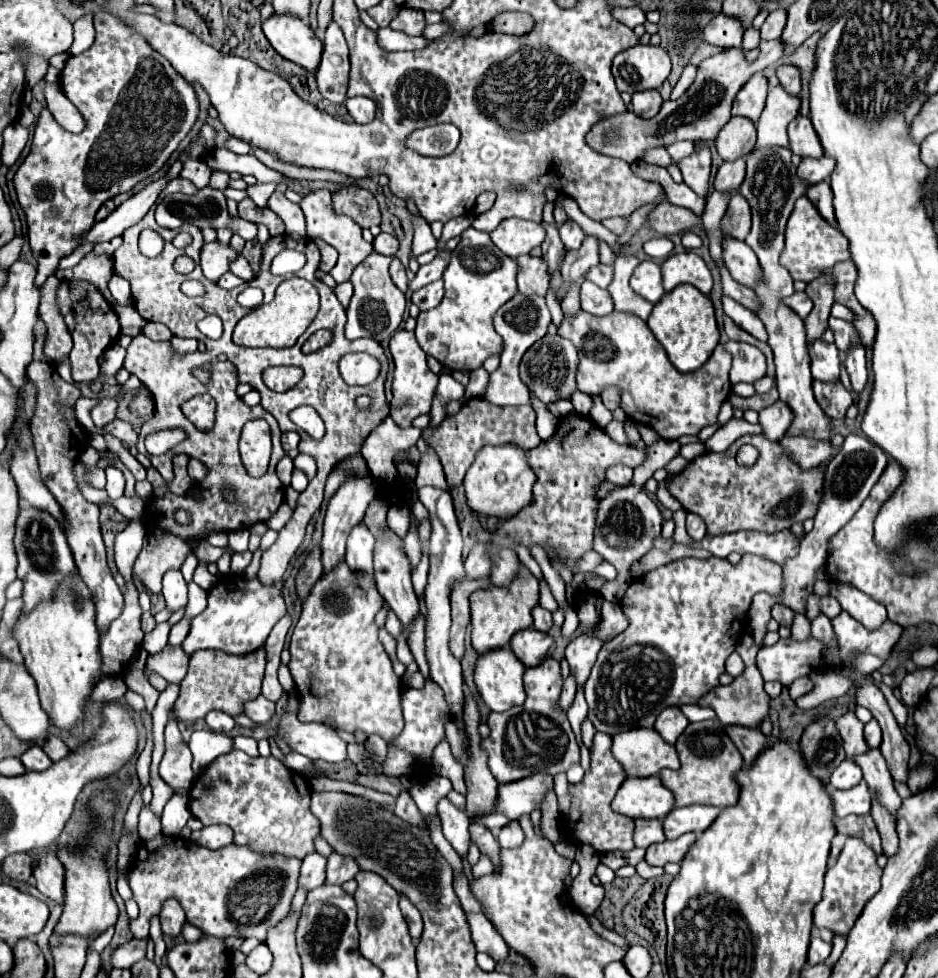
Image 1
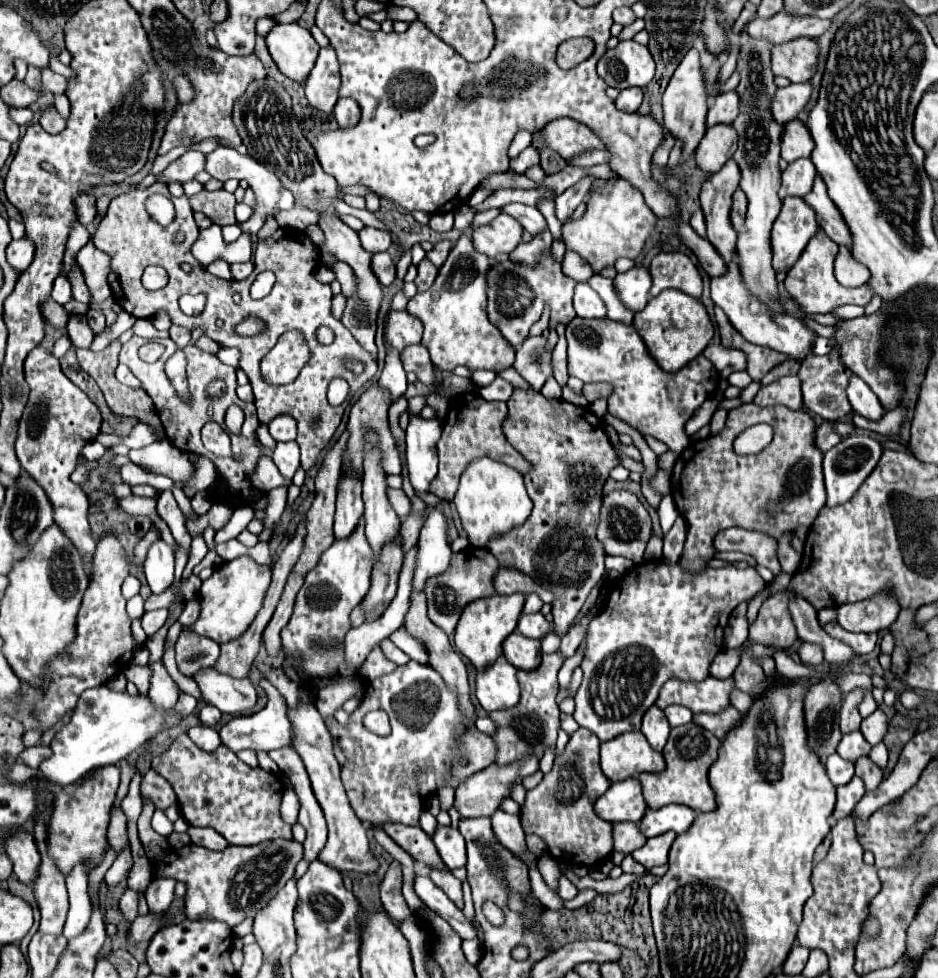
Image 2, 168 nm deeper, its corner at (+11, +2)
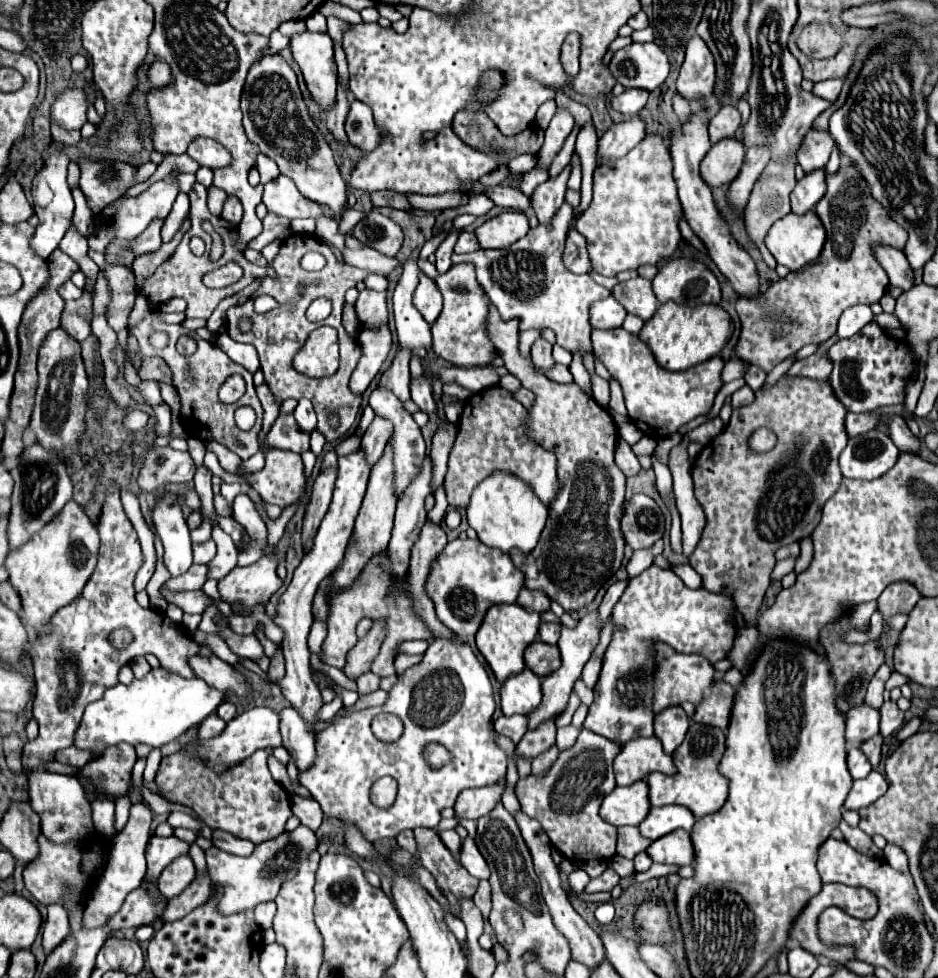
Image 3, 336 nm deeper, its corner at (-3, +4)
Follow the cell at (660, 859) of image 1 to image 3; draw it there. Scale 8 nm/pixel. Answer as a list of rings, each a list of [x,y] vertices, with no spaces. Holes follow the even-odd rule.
[[[684,830],[670,832],[668,836],[654,840],[646,852],[658,864],[676,864],[676,866],[694,864],[692,840],[690,840],[690,834]]]

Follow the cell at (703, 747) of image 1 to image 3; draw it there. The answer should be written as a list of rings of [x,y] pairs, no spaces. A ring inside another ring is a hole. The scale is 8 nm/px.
[[[692,724],[684,742],[672,754],[672,760],[678,768],[674,776],[666,776],[660,772],[652,772],[648,776],[648,798],[652,806],[666,806],[666,804],[680,804],[686,806],[696,818],[714,814],[722,808],[728,796],[728,780],[718,772],[718,764],[722,760],[726,746],[724,746],[724,732],[714,726],[706,724]]]

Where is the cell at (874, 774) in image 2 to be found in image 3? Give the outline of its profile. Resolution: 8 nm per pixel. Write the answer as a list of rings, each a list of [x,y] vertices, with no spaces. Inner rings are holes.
[[[880,734],[872,736],[872,740],[866,740],[860,748],[862,748],[862,752],[868,756],[870,764],[876,768],[878,762],[880,762],[880,756],[882,756],[882,736],[880,736]]]

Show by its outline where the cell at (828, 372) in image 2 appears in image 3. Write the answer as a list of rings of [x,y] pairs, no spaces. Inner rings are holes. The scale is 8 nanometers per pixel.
[[[876,322],[866,324],[860,332],[850,338],[838,340],[828,356],[834,362],[834,370],[830,374],[830,384],[838,396],[838,400],[850,412],[870,412],[880,406],[904,404],[904,388],[908,384],[908,376],[916,370],[914,358],[910,356],[904,340],[894,340],[886,330],[882,330]]]

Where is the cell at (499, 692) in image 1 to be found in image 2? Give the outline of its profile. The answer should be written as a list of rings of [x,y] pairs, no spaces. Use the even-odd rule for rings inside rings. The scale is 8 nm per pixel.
[[[498,656],[496,662],[486,666],[476,676],[476,698],[486,712],[512,708],[518,704],[520,688],[516,682],[516,668]]]

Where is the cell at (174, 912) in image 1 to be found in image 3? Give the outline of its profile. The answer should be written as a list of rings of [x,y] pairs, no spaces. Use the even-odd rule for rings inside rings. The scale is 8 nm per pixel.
[[[184,854],[164,868],[164,872],[158,878],[158,890],[170,900],[178,896],[194,878],[196,878],[194,862],[188,854]]]

